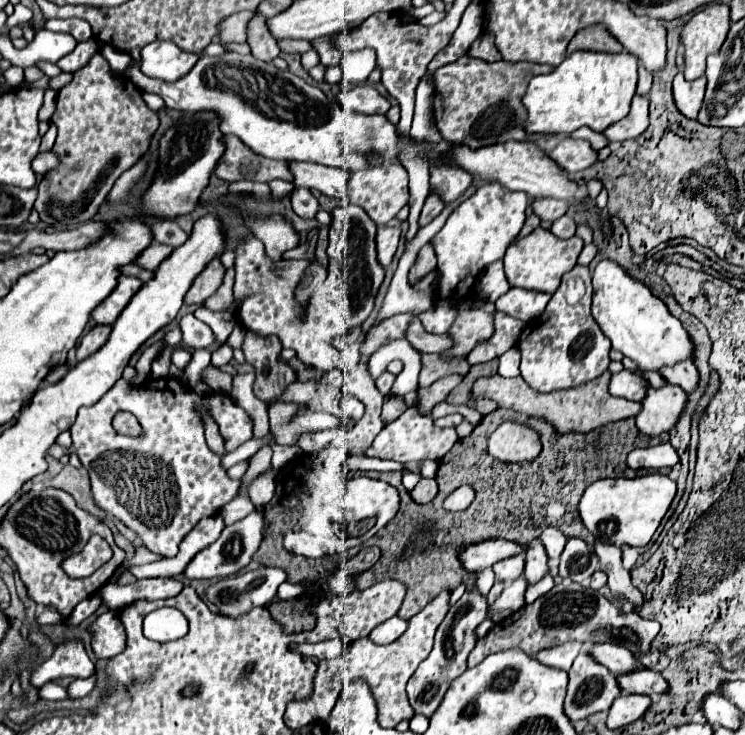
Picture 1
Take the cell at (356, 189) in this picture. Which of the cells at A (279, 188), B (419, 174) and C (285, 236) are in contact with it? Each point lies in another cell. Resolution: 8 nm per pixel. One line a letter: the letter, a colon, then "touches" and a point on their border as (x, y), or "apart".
A: apart
B: touches (408, 181)
C: apart

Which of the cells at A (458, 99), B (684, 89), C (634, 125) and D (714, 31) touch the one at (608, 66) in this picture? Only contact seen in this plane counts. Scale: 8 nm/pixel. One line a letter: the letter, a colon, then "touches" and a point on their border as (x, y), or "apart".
A: touches (525, 94)
B: apart
C: touches (622, 117)
D: apart

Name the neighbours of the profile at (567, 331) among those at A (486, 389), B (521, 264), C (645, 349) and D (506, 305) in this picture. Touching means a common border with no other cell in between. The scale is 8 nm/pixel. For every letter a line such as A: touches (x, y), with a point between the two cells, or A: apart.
A: touches (559, 389)
B: touches (562, 278)
C: touches (601, 328)
D: touches (541, 312)

